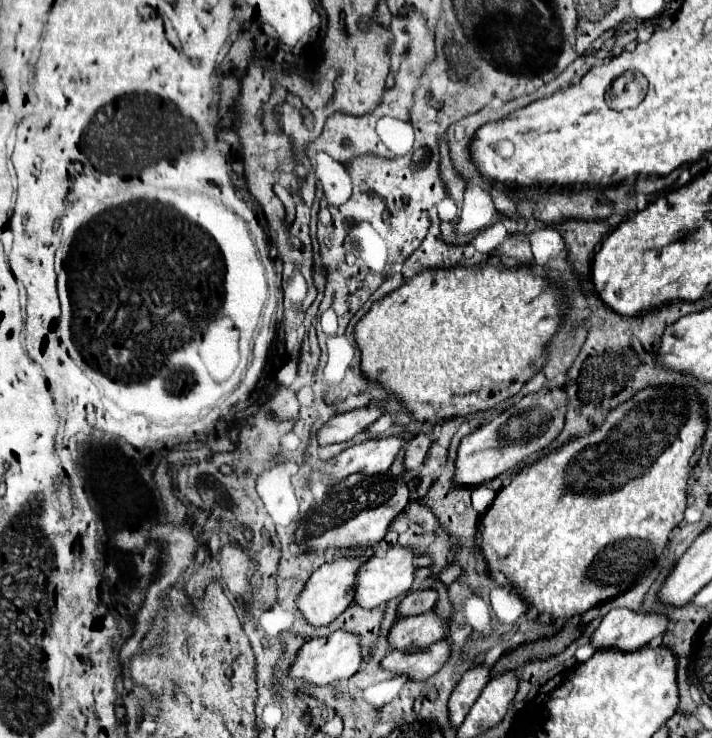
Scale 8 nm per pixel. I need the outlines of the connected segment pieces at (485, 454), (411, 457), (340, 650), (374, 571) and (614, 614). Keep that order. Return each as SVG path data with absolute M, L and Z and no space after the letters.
M547 382L541 390L527 394L515 406L503 410L491 422L479 426L475 432L461 440L457 462L455 462L455 482L459 486L479 486L493 480L501 472L513 468L515 464L527 460L533 452L547 448L563 430L565 408L569 398L561 386Z
M417 434L407 444L407 448L405 448L405 468L407 470L413 470L425 462L431 442L433 442L433 434Z
M335 630L329 636L323 638L313 638L309 642L303 644L303 648L297 654L295 664L291 666L289 676L293 678L305 678L311 684L329 684L335 680L347 680L351 678L359 666L363 662L363 654L361 654L361 638L353 632L345 632L345 630Z
M397 546L387 548L381 554L371 556L359 570L353 602L361 604L365 608L373 608L373 606L381 606L383 602L389 602L389 600L397 598L399 594L409 592L409 588L413 584L413 578L415 578L415 570L417 570L415 558L417 558L417 554L415 554L413 548L397 548Z
M613 608L595 630L591 644L595 648L619 646L621 650L637 650L663 636L669 626L665 612L643 612L629 608Z

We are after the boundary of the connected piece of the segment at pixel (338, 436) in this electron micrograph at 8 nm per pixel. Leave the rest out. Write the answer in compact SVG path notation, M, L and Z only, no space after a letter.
M367 404L363 408L337 414L319 430L317 442L321 446L327 446L327 444L351 440L355 434L365 430L369 424L373 424L381 414L383 414L383 406L379 404Z

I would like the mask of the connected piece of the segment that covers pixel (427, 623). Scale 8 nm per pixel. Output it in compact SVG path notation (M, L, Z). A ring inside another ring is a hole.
M435 610L399 618L389 632L389 644L393 650L401 646L429 646L429 642L437 642L445 638L449 630L449 620L441 618Z

